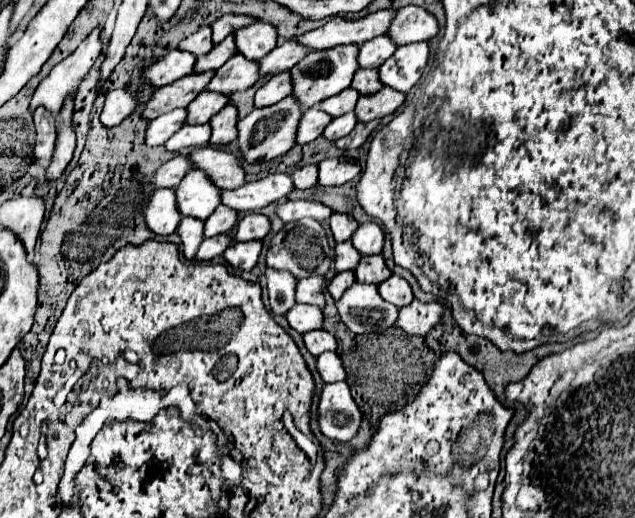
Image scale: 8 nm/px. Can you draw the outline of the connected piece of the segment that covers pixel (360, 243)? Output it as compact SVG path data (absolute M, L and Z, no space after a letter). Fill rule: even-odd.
M364 223L352 235L352 243L354 243L354 247L362 255L382 253L382 247L384 247L384 229L378 223Z

